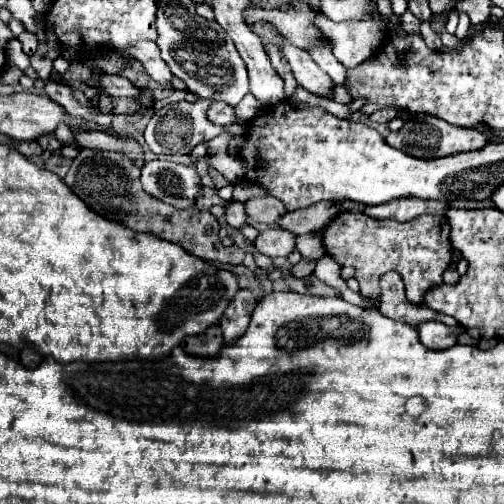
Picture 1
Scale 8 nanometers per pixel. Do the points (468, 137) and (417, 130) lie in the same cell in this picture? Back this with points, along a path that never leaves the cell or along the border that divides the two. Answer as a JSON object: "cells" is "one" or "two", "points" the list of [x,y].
{"cells":"one","points":[[438,153]]}

